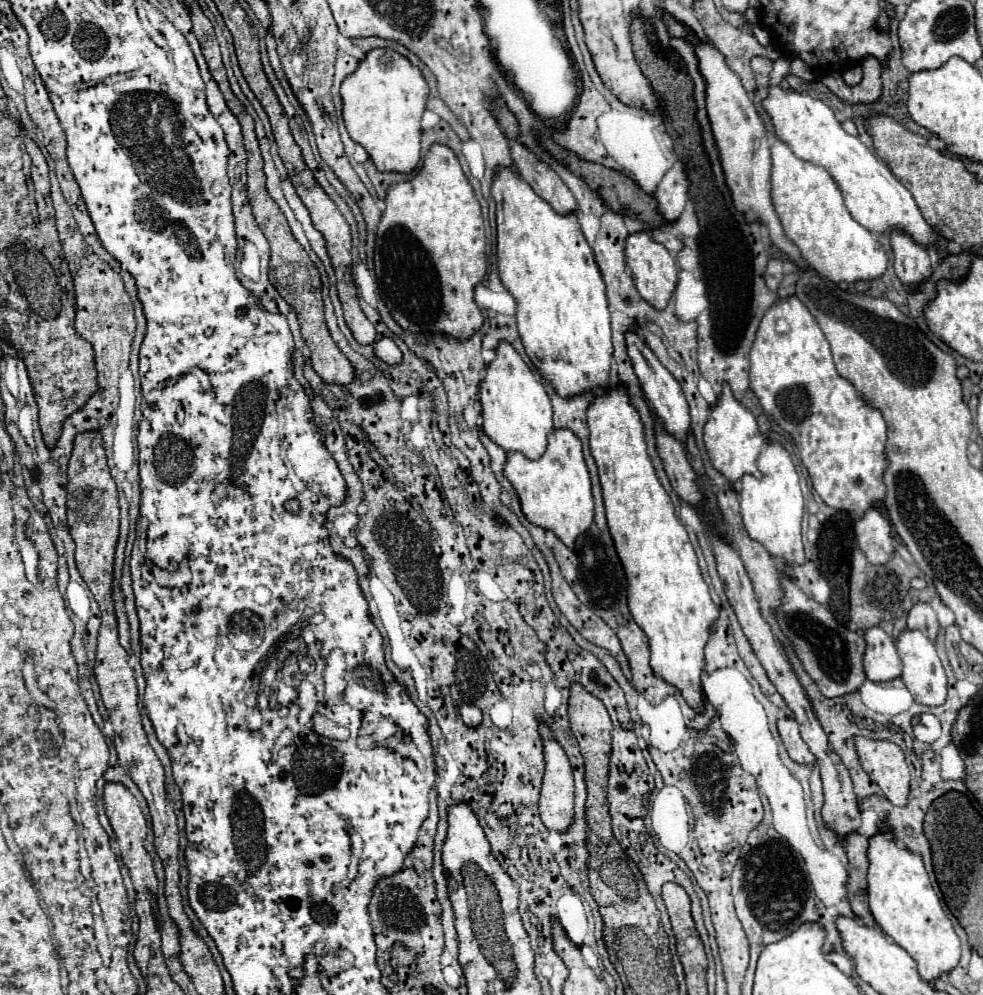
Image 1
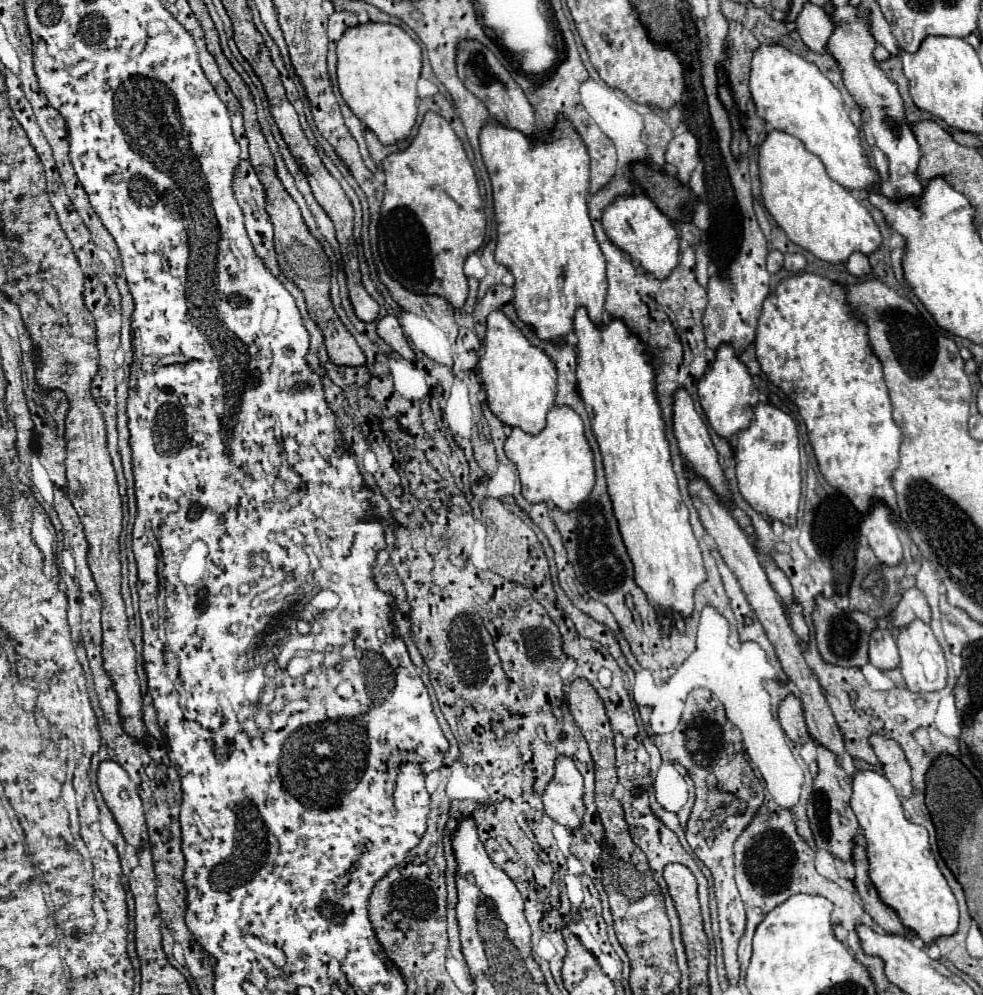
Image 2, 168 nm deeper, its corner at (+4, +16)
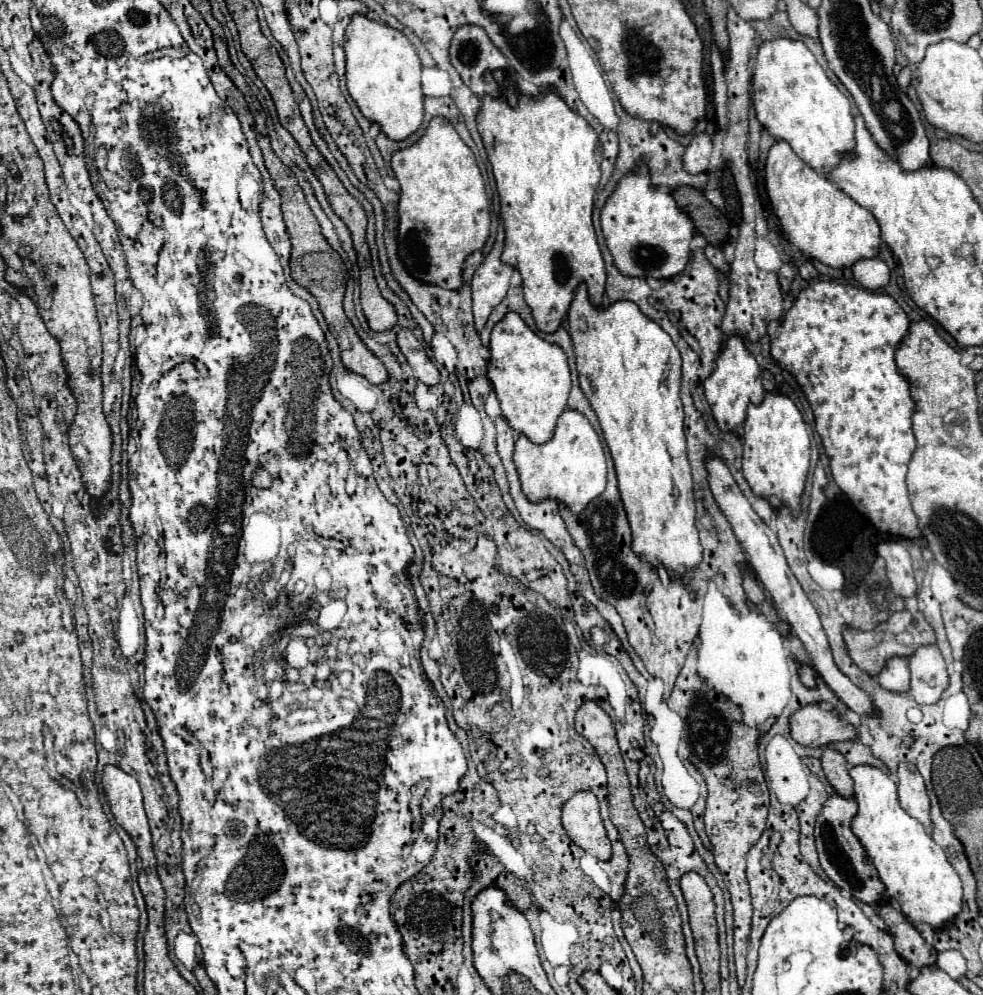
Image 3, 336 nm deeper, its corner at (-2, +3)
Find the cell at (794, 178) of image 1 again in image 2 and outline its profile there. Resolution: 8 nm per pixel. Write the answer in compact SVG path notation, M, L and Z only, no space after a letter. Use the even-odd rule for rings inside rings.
M772 130L760 146L758 166L764 206L786 236L816 258L830 264L842 264L852 252L870 256L882 244L878 224L872 220L870 212L828 176L822 160L808 152L798 138Z

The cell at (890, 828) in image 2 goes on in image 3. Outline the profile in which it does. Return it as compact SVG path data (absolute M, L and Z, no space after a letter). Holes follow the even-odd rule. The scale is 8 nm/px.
M854 765L850 767L850 777L854 779L854 799L858 803L858 815L852 821L852 833L864 845L870 861L878 871L880 881L886 885L890 899L900 905L900 911L906 919L910 919L910 923L928 923L934 929L948 925L962 909L962 883L954 867L948 863L944 849L932 841L932 835L926 833L920 821L910 817L900 807L896 781L888 773L872 765Z

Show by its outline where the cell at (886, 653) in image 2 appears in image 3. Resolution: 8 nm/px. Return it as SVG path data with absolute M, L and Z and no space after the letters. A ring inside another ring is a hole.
M892 657L886 661L884 669L878 673L878 683L886 691L906 693L910 689L910 671L908 661L902 657Z

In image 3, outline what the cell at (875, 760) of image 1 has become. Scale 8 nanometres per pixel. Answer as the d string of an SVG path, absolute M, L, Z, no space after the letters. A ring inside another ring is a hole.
M900 763L898 767L898 797L908 815L930 827L930 797L926 793L922 775L912 763Z

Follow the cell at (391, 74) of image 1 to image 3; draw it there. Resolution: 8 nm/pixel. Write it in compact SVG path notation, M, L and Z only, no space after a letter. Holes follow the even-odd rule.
M356 13L346 27L346 77L348 91L364 117L380 123L392 141L402 141L422 125L424 93L420 89L420 57L408 37L382 21Z

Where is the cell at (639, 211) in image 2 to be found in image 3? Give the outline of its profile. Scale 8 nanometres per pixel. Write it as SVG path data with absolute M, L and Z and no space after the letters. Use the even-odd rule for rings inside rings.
M638 161L636 169L618 181L614 193L608 197L602 209L600 225L614 263L626 277L670 279L688 263L694 223L676 205L672 193L660 191L656 185L652 185L644 161Z

